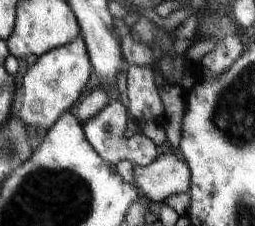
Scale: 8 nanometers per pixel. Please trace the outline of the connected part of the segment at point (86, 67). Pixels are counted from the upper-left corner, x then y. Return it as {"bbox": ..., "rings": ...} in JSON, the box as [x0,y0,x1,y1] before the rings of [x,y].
{"bbox":[18,37,91,131],"rings":[[[83,37],[42,54],[37,62],[28,68],[21,80],[23,92],[18,100],[18,119],[27,127],[45,128],[48,131],[57,119],[87,92],[91,67]]]}

